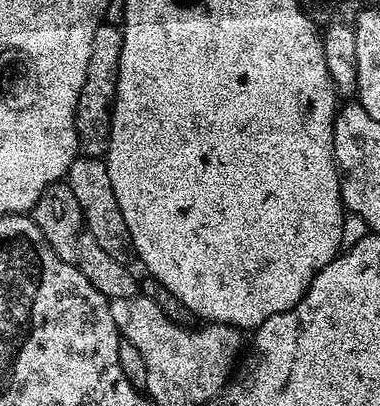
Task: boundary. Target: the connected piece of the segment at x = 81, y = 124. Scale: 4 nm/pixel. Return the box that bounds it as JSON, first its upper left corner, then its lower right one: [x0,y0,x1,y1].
[75,22,123,157]

